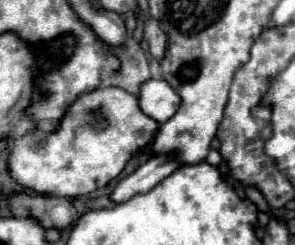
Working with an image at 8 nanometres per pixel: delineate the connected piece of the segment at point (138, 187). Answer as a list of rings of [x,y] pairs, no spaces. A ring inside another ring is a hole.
[[[169,155],[151,157],[147,163],[143,163],[141,167],[137,167],[131,175],[123,177],[115,185],[115,189],[111,191],[109,199],[113,203],[129,201],[133,195],[145,193],[145,191],[153,189],[161,179],[165,179],[167,175],[171,175],[177,167],[179,167],[179,163],[173,161],[173,157],[169,157]]]

